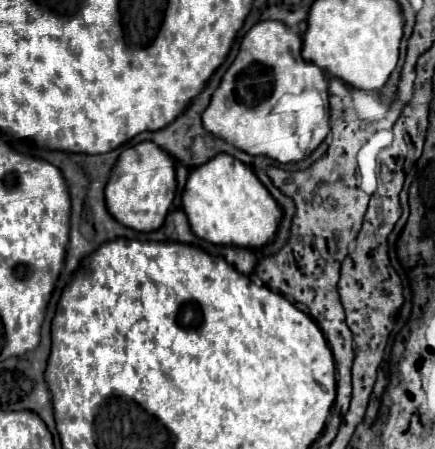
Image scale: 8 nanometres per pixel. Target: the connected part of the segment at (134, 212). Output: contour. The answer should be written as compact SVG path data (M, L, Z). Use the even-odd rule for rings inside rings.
M140 142L120 152L106 186L106 206L120 224L138 232L152 232L162 226L174 200L174 190L174 158L154 142Z

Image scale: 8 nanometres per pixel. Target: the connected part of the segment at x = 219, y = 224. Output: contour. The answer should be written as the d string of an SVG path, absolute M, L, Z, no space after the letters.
M218 154L190 172L182 192L182 206L192 232L210 244L222 246L260 248L274 238L282 218L276 200L252 168L230 154Z

